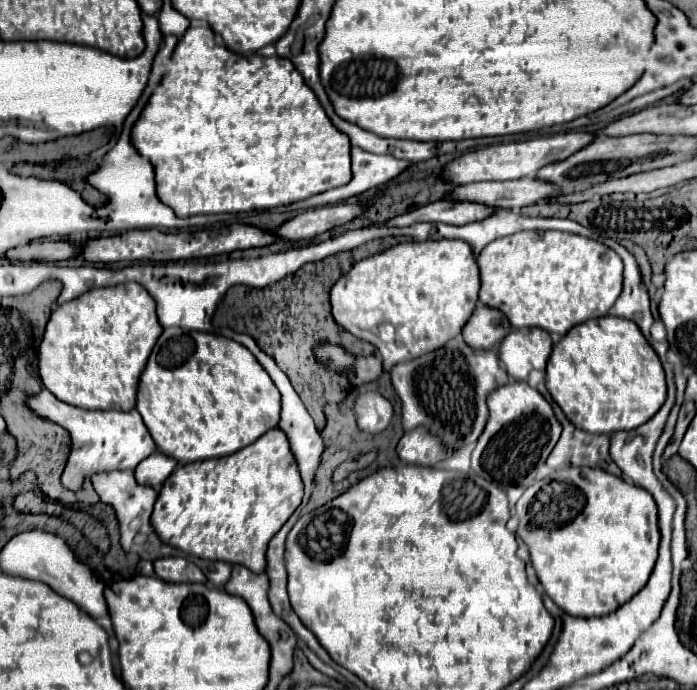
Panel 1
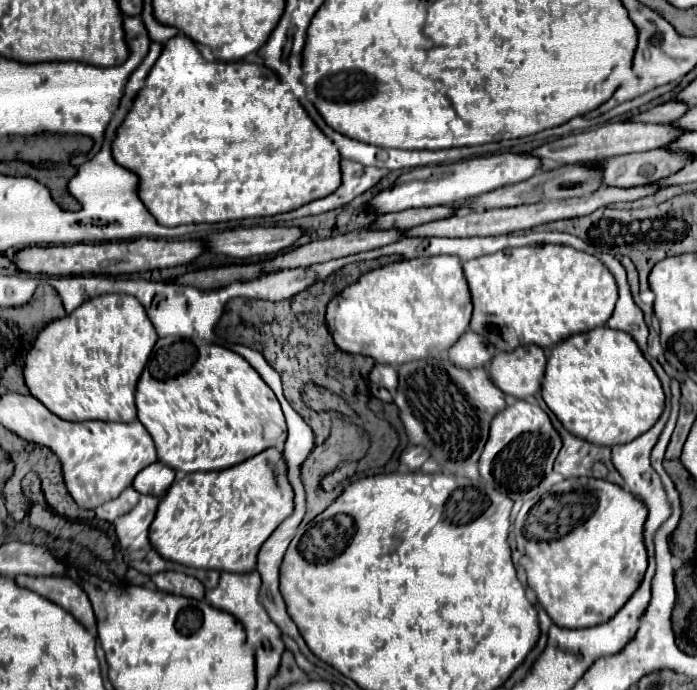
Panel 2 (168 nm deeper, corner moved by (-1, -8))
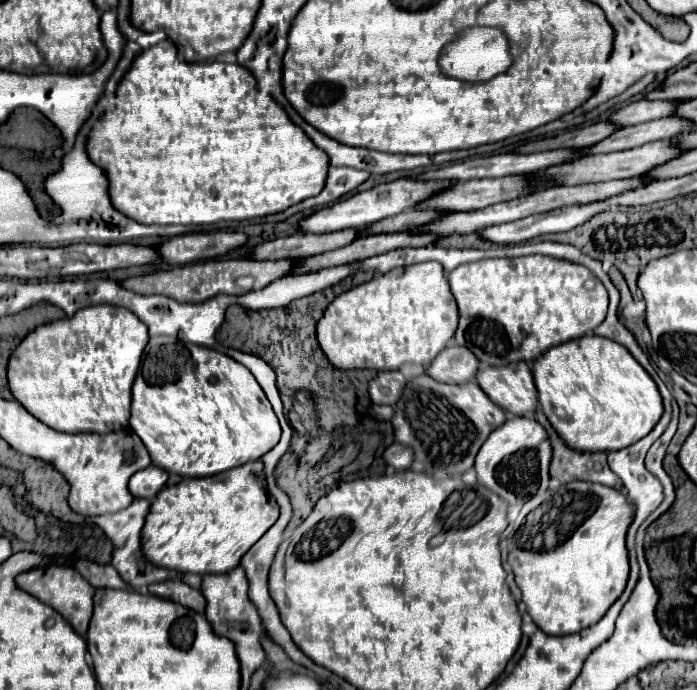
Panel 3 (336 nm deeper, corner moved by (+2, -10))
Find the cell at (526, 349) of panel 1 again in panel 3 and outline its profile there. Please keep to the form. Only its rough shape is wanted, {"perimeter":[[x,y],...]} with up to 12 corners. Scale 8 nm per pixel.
{"perimeter":[[525,362],[481,368],[499,408],[529,418],[537,388]]}

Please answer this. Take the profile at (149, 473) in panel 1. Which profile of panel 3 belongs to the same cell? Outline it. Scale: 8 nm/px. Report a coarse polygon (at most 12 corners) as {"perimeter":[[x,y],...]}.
{"perimeter":[[147,466],[131,476],[135,498],[155,498],[167,482],[163,468]]}

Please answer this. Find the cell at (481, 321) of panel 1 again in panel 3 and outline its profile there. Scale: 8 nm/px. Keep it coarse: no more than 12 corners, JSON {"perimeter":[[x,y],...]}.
{"perimeter":[[453,344],[437,354],[427,374],[443,384],[475,378],[473,352]]}

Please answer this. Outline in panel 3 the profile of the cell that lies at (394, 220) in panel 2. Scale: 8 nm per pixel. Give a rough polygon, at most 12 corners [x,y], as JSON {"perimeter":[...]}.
{"perimeter":[[357,230],[293,234],[257,244],[253,260],[289,260],[351,244]]}

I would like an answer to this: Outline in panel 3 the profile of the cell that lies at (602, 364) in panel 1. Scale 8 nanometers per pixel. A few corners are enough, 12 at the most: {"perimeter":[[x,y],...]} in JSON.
{"perimeter":[[589,334],[531,372],[569,448],[641,440],[661,394],[627,348]]}

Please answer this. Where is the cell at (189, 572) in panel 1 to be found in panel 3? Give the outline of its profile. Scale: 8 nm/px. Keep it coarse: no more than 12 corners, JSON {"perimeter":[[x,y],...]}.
{"perimeter":[[167,580],[151,584],[149,592],[189,610],[205,612],[199,590]]}

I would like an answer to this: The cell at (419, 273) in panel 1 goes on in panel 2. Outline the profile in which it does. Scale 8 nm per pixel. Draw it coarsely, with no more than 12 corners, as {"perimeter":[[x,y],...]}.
{"perimeter":[[456,256],[394,262],[336,294],[344,352],[400,366],[458,342]]}

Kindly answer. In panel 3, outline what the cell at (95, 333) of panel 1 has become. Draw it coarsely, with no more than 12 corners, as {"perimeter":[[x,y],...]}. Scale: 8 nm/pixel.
{"perimeter":[[97,304],[35,328],[7,382],[65,434],[129,424],[147,326]]}

